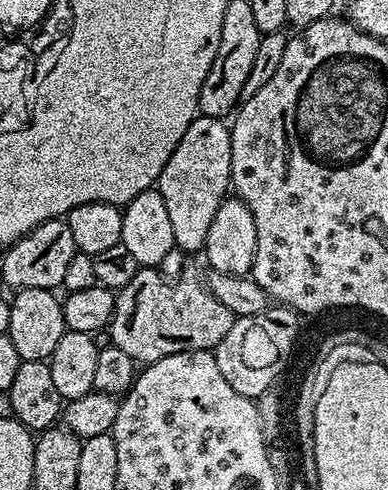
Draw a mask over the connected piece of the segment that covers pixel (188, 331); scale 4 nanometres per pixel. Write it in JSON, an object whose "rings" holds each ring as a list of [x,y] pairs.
{"rings":[[[139,267],[136,277],[114,296],[109,342],[124,349],[138,365],[155,363],[160,357],[172,357],[172,353],[213,351],[228,337],[236,318],[228,305],[212,297],[201,278],[169,283],[160,272],[153,267]]]}

